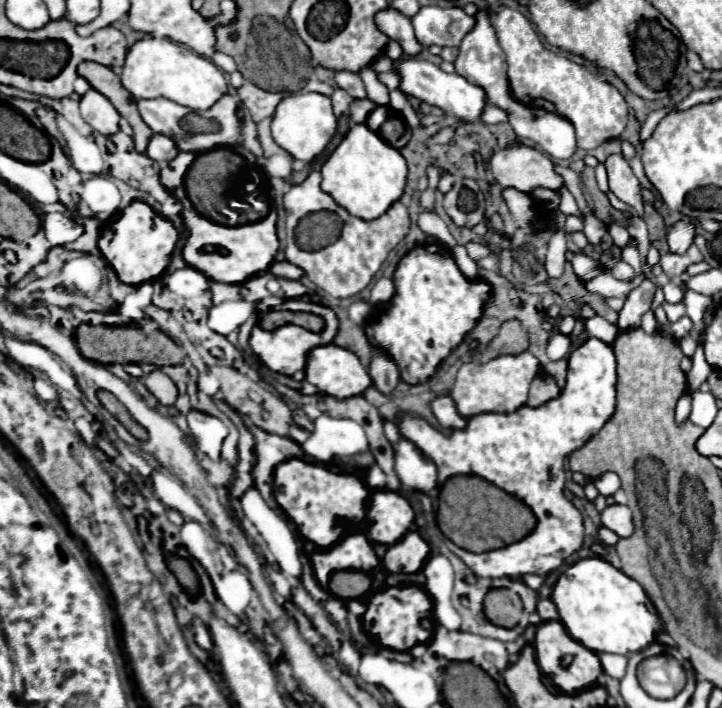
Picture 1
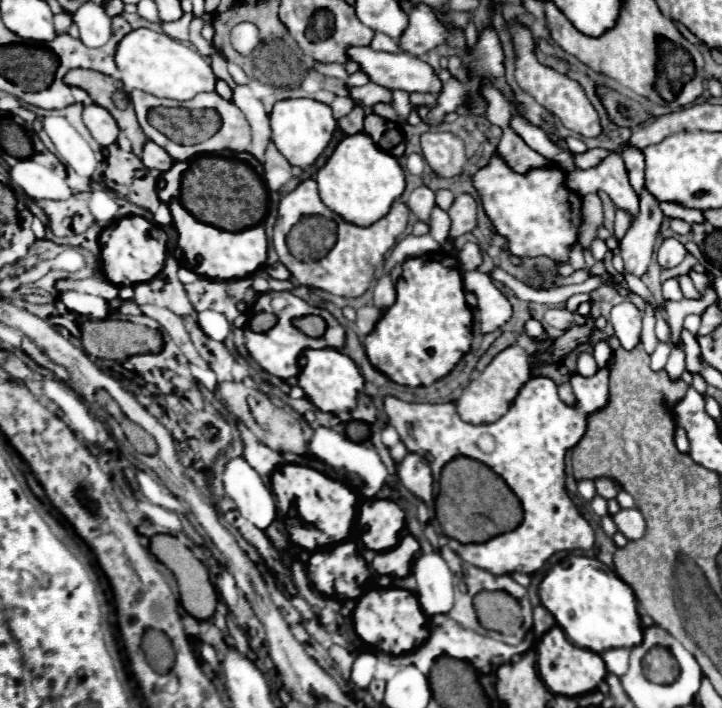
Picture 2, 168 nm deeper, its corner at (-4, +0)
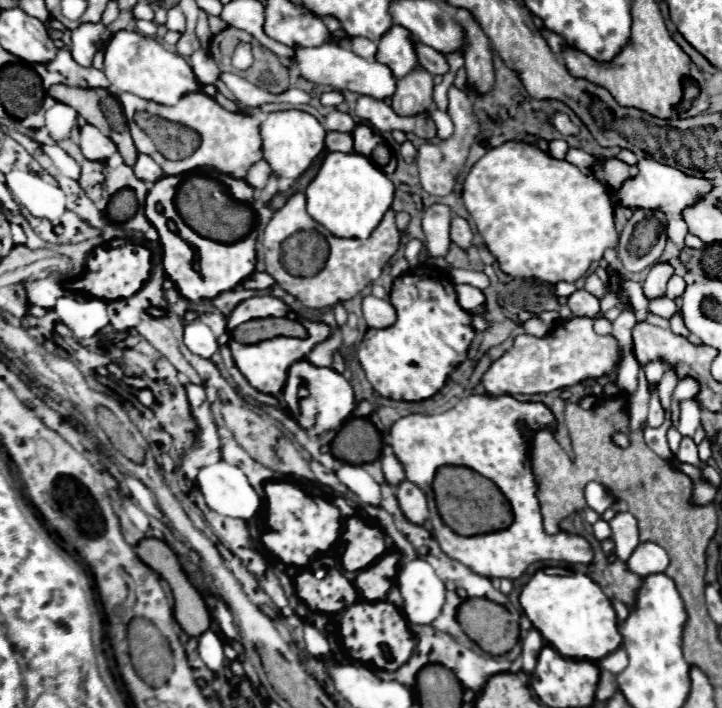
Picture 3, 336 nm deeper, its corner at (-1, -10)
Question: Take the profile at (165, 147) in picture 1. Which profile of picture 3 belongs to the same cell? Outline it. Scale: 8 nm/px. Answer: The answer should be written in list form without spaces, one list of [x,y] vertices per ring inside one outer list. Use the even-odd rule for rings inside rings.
[[[146,154],[138,156],[138,160],[134,164],[134,174],[140,180],[144,180],[144,182],[158,182],[164,176],[162,168],[150,156],[146,156]]]

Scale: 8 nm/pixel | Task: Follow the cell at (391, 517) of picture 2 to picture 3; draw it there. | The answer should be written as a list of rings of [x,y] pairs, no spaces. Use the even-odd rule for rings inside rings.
[[[352,516],[344,522],[342,542],[344,542],[342,566],[346,570],[362,570],[376,558],[380,558],[386,550],[382,528],[364,522],[358,516]]]

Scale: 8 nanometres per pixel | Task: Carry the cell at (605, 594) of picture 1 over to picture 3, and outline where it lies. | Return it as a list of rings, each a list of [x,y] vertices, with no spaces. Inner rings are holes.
[[[540,570],[522,588],[520,604],[526,616],[532,620],[534,628],[538,628],[546,642],[566,658],[598,662],[610,652],[618,650],[622,644],[622,636],[618,632],[618,618],[610,598],[590,576],[582,572],[554,576]]]

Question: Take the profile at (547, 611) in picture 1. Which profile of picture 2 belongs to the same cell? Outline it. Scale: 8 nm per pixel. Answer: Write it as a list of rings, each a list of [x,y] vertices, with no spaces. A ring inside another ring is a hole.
[[[543,606],[533,608],[533,634],[535,634],[537,640],[539,640],[549,628],[553,628],[553,626],[555,626],[553,616],[551,616]]]

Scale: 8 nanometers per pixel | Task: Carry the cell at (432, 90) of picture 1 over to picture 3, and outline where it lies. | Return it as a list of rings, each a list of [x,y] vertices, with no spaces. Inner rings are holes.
[[[322,44],[316,48],[296,48],[296,58],[292,60],[292,64],[310,82],[328,84],[334,90],[350,90],[350,92],[364,94],[364,96],[370,96],[376,100],[386,100],[386,98],[394,96],[394,88],[398,82],[386,64],[382,64],[378,60],[364,60],[358,54],[354,54],[352,50],[342,48],[338,44]]]

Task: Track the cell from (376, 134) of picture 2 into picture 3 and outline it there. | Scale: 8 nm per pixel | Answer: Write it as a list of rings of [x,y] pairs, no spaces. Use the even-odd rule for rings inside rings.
[[[358,124],[358,126],[354,128],[352,136],[354,136],[354,152],[358,152],[358,154],[362,154],[362,156],[370,156],[370,152],[372,152],[378,144],[384,142],[382,136],[380,136],[374,128],[370,128],[370,126],[366,126],[366,124]]]

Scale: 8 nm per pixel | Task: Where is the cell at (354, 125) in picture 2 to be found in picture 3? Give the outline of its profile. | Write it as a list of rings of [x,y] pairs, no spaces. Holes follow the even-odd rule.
[[[328,132],[326,134],[326,148],[330,152],[352,152],[354,150],[354,138],[348,132]]]

